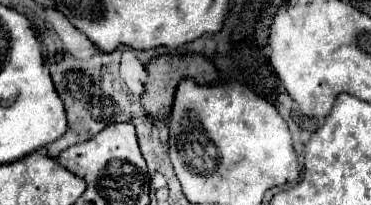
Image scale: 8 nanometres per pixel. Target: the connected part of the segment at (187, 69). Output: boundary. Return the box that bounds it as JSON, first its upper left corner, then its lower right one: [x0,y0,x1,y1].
[141,53,217,117]

